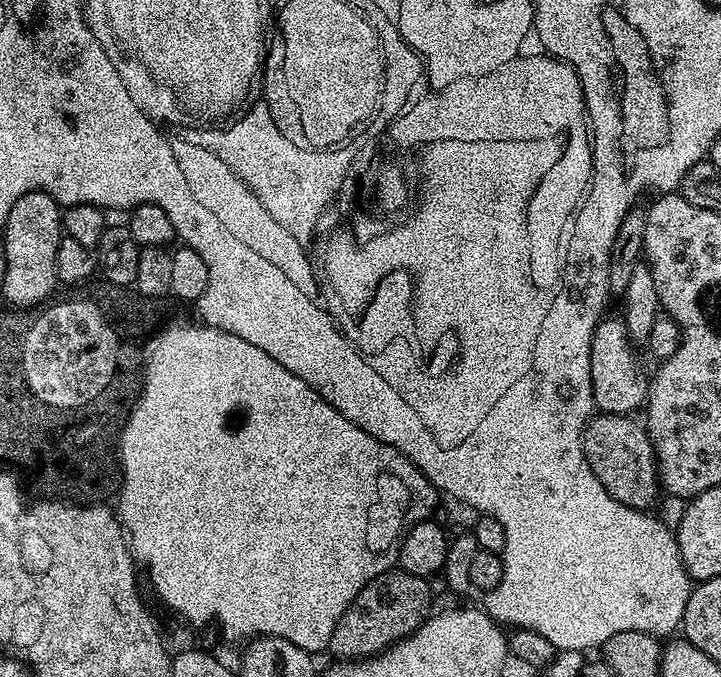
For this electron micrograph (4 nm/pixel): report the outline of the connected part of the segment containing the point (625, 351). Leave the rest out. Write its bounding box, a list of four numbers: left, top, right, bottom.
[590,315,649,416]

